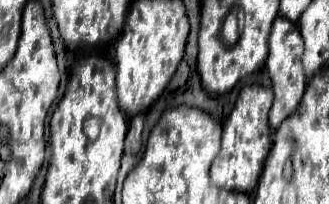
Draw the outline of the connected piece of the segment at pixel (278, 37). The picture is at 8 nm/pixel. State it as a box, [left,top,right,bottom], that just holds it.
[267,17,305,129]

